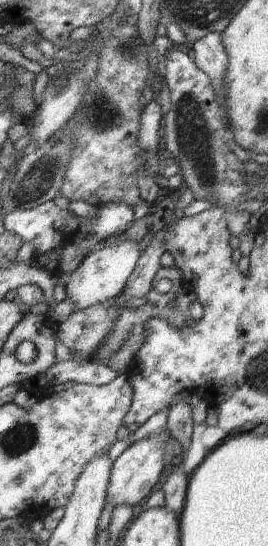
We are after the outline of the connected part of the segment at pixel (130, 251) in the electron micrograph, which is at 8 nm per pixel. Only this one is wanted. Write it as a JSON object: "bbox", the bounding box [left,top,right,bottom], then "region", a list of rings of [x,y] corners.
{"bbox":[66,241,142,311],"region":[[[118,241],[105,245],[101,250],[92,251],[76,268],[66,285],[66,297],[74,302],[74,311],[99,303],[106,303],[109,298],[120,295],[128,285],[129,277],[136,268],[142,254],[141,241]]]}

